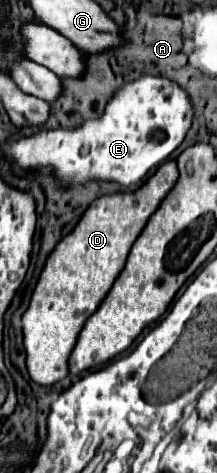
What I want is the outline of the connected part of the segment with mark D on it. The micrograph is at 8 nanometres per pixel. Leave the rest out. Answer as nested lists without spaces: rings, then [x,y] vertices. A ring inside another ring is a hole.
[[[165,161],[137,191],[125,191],[115,195],[103,195],[95,199],[89,209],[83,213],[77,227],[59,241],[59,245],[53,249],[53,253],[47,257],[47,263],[39,275],[39,281],[31,293],[31,301],[27,311],[23,313],[23,345],[27,353],[27,371],[29,377],[39,385],[53,385],[67,377],[67,359],[77,343],[77,335],[83,329],[85,321],[97,311],[99,303],[109,293],[115,277],[125,265],[125,259],[129,255],[131,245],[143,231],[149,217],[157,211],[165,195],[175,187],[179,179],[179,169],[175,161]]]

